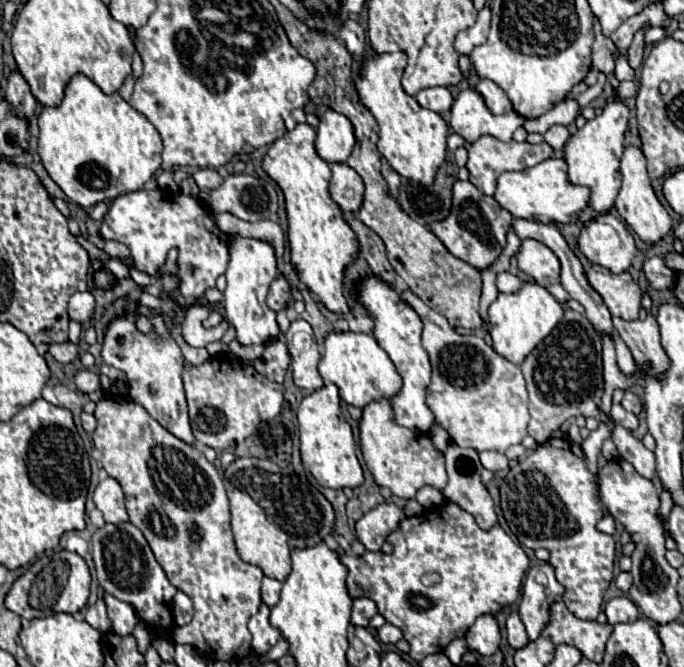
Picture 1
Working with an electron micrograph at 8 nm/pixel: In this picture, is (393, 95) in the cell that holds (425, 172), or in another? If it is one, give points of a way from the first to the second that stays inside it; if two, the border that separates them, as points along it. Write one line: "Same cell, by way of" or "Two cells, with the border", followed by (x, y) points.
Same cell, by way of (426, 168), (405, 140)

